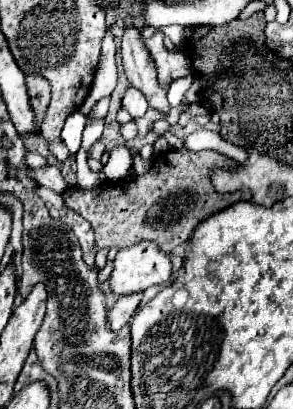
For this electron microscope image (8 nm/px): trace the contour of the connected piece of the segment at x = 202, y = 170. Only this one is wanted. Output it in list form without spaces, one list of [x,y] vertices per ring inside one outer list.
[[[168,150],[154,158],[152,168],[146,174],[116,184],[106,180],[92,190],[76,190],[64,194],[64,202],[92,224],[96,234],[96,250],[114,246],[126,248],[140,240],[156,240],[162,252],[170,254],[176,246],[184,244],[192,236],[194,228],[210,214],[216,214],[238,200],[252,198],[250,190],[246,188],[230,194],[220,194],[210,182],[214,168],[236,170],[238,166],[238,160],[216,150]]]

